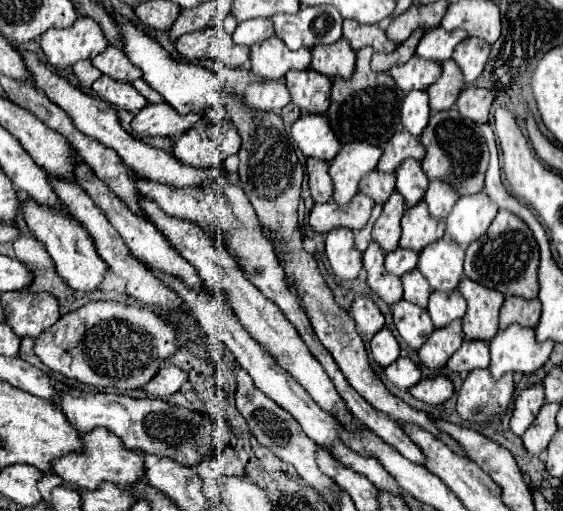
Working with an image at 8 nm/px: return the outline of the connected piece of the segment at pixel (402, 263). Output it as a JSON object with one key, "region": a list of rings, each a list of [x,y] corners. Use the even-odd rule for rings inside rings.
{"region":[[[396,249],[392,251],[392,255],[386,255],[386,271],[396,277],[402,277],[404,273],[412,271],[416,263],[418,263],[418,253],[412,253],[412,251]]]}

